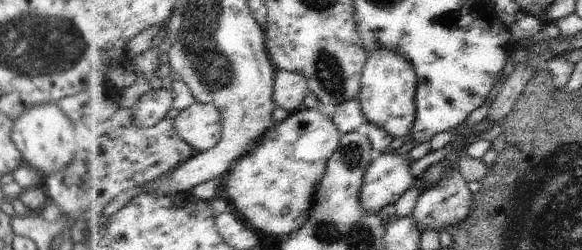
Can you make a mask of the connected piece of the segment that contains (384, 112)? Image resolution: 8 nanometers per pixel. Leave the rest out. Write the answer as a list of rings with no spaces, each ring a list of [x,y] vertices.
[[[390,49],[374,51],[369,55],[369,62],[366,64],[363,84],[359,98],[368,122],[384,127],[395,138],[404,138],[413,133],[418,119],[417,95],[420,78],[412,61]]]

